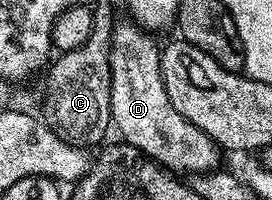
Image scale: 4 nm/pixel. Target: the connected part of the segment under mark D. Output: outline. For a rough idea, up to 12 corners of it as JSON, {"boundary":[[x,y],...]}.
{"boundary":[[119,20],[110,119],[175,174],[209,173],[220,149],[168,99],[155,34]]}

